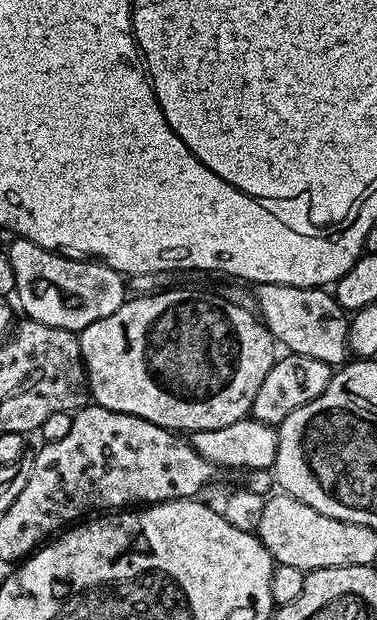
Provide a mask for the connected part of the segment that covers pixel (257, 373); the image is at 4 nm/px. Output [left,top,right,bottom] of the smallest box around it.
[78,288,276,434]

